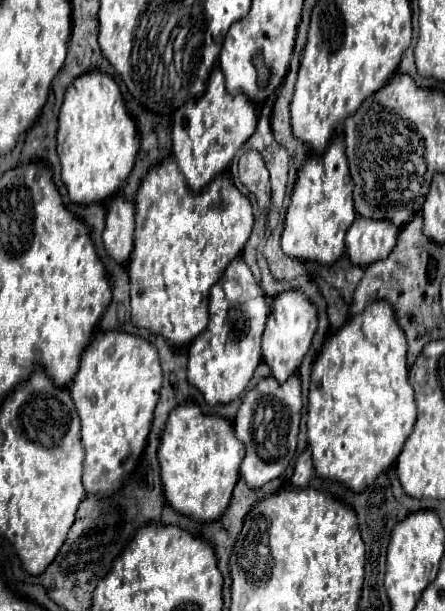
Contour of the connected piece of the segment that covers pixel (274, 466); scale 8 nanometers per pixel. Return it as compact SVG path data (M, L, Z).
M295 374L293 378L289 378L289 382L285 382L285 386L277 384L275 378L265 378L247 392L233 428L235 436L245 444L247 450L247 456L241 464L241 476L245 478L249 488L257 490L267 482L279 478L295 458L301 406L301 382Z

